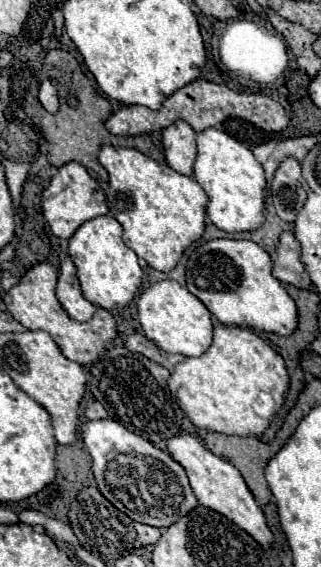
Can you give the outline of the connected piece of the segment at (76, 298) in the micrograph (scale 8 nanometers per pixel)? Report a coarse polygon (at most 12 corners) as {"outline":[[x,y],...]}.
{"outline":[[71,257],[61,261],[57,299],[75,321],[89,321],[95,305],[79,287]]}

